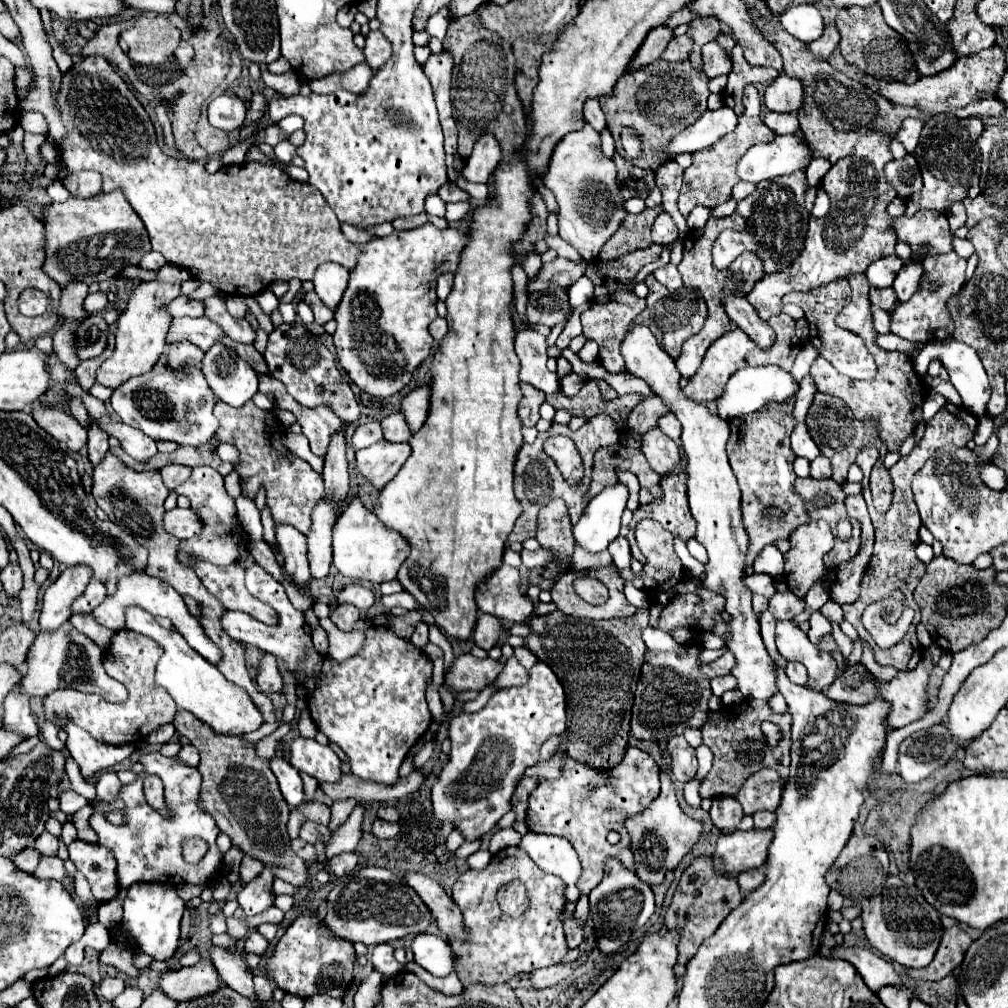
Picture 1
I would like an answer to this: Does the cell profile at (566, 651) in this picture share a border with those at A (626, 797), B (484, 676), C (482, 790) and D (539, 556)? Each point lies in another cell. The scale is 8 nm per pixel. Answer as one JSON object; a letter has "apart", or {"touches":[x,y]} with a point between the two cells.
{"A":{"touches":[593,766]},"B":"apart","C":{"touches":[563,689]},"D":"apart"}

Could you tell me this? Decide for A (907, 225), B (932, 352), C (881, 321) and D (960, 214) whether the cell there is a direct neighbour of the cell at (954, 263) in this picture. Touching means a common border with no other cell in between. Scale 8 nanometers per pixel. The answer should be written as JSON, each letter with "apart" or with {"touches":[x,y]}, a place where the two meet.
{"A":{"touches":[939,254]},"B":{"touches":[937,340]},"C":{"touches":[889,322]},"D":"apart"}

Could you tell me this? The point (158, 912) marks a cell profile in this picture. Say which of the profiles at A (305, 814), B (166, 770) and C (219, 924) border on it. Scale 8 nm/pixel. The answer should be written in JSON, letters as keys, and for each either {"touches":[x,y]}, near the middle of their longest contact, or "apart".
{"A":"apart","B":{"touches":[152,881]},"C":"apart"}

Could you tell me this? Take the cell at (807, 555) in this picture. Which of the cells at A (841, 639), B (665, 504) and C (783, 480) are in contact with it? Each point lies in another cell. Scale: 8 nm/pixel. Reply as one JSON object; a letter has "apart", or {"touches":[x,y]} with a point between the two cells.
{"A":"apart","B":"apart","C":{"touches":[799,529]}}

